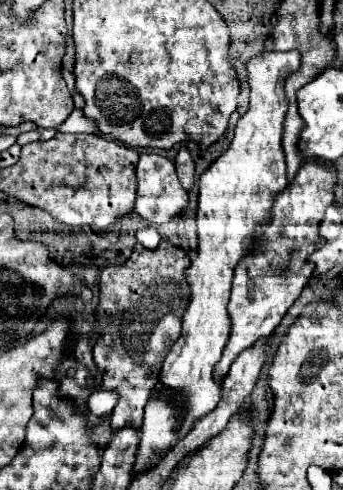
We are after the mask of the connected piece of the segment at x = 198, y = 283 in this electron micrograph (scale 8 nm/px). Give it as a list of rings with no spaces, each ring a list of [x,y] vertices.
[[[262,52],[252,58],[248,68],[250,84],[250,108],[238,120],[234,140],[226,154],[200,176],[198,196],[198,256],[192,260],[186,280],[190,282],[192,296],[190,306],[184,312],[182,334],[170,348],[158,382],[174,392],[172,398],[152,396],[144,408],[142,438],[136,454],[134,474],[144,474],[162,462],[162,456],[182,440],[198,418],[210,414],[222,398],[222,382],[214,378],[214,366],[222,356],[222,350],[230,338],[230,288],[234,278],[234,266],[250,254],[250,246],[256,240],[256,228],[268,226],[270,206],[274,198],[288,186],[286,164],[282,152],[282,126],[288,110],[284,96],[284,80],[290,72],[298,70],[300,54],[292,52]]]

